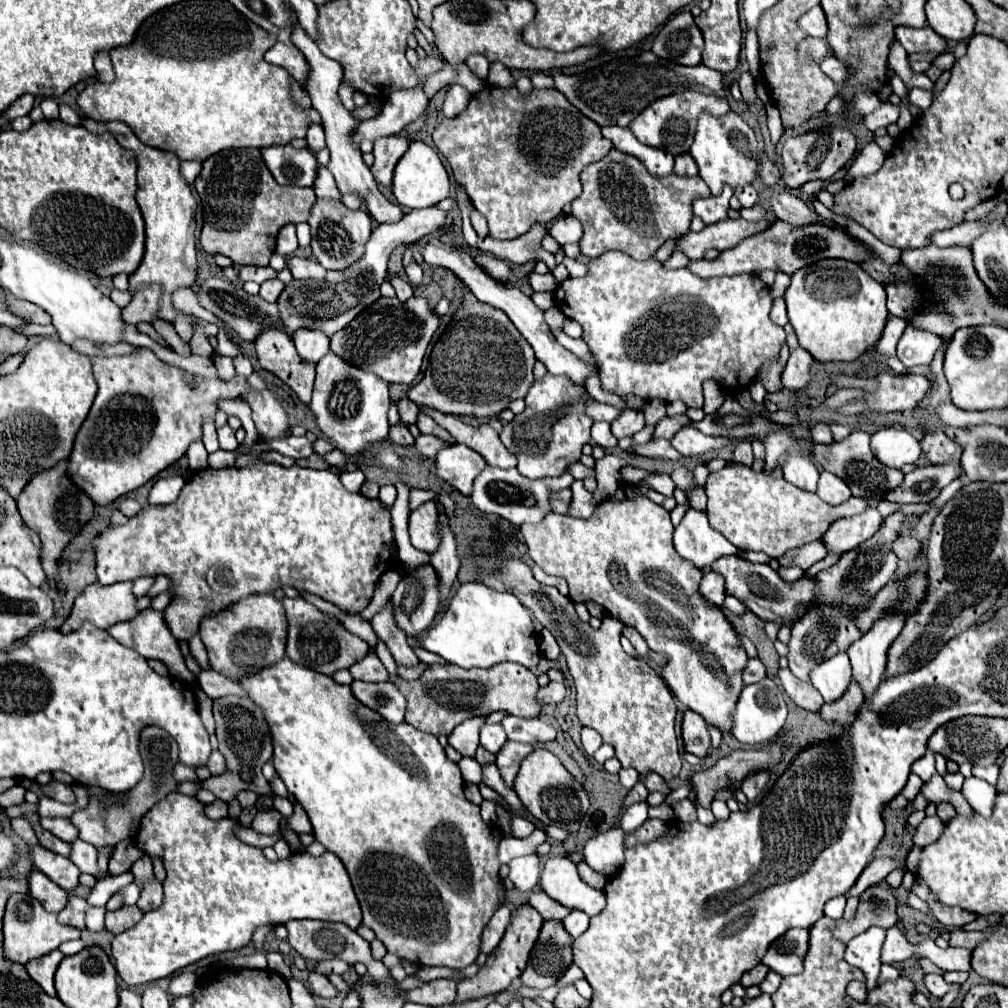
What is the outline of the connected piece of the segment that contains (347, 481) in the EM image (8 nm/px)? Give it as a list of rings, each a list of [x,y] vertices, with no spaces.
[[[358,469],[352,472],[345,472],[340,475],[340,480],[343,486],[351,492],[359,492],[361,486],[365,482],[365,476],[363,472]]]

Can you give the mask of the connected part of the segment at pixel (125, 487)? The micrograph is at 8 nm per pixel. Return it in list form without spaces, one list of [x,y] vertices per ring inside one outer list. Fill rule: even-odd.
[[[139,347],[131,353],[91,357],[99,391],[77,433],[69,457],[69,475],[97,505],[113,503],[117,497],[145,485],[157,473],[181,459],[187,453],[187,447],[203,437],[203,421],[217,415],[217,401],[221,397],[249,403],[261,441],[269,443],[281,439],[289,431],[287,411],[277,401],[275,393],[269,389],[251,389],[243,375],[235,375],[229,381],[199,377],[163,363],[151,349]],[[187,375],[193,377],[195,385],[187,383]]]

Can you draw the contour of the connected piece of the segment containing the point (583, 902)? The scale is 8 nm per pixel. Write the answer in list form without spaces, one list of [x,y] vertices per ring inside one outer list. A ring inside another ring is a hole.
[[[565,855],[549,857],[545,861],[539,885],[557,903],[569,909],[581,909],[589,917],[597,915],[606,905],[604,891],[597,891],[583,883],[575,863]]]

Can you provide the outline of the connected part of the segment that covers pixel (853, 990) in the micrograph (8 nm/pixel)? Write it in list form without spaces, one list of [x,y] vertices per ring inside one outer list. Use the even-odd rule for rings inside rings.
[[[853,981],[853,983],[849,983],[849,987],[847,987],[847,995],[853,997],[858,1003],[863,1003],[863,999],[865,999],[865,995],[867,995],[867,985],[865,985],[863,981]]]

